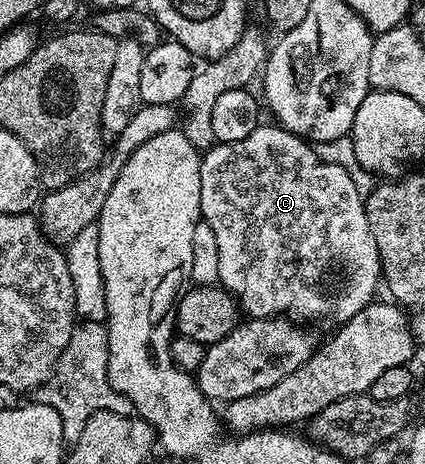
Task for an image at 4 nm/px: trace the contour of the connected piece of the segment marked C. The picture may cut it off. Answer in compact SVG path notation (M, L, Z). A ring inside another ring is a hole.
M258 123L247 138L239 138L239 142L230 144L215 143L201 158L201 181L199 182L199 202L201 218L209 223L211 231L219 245L219 284L229 292L246 317L254 320L281 318L288 314L294 321L330 320L333 326L340 326L359 310L374 303L377 284L382 283L381 259L375 246L375 238L371 234L371 226L367 222L363 193L355 190L355 182L351 182L351 174L343 170L343 166L335 166L331 162L323 162L316 154L314 145L300 136L291 134L286 128L276 123Z

